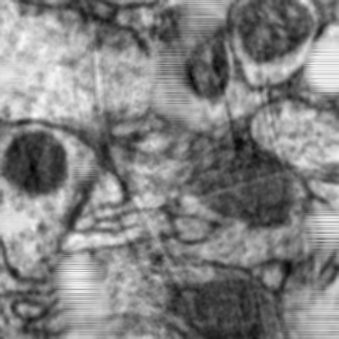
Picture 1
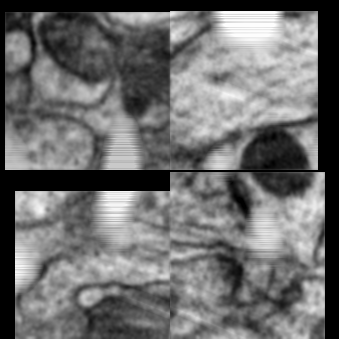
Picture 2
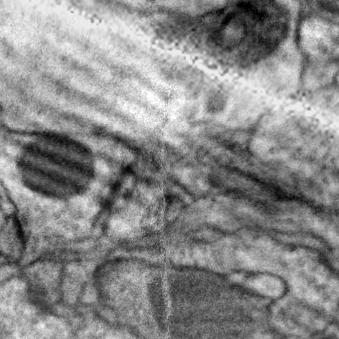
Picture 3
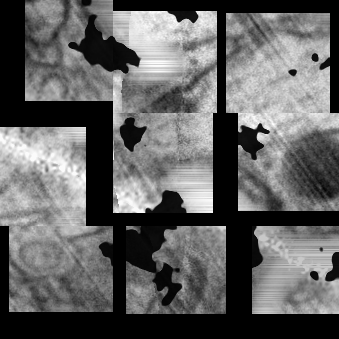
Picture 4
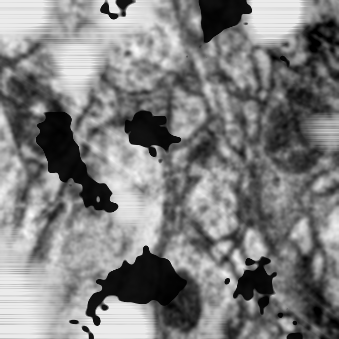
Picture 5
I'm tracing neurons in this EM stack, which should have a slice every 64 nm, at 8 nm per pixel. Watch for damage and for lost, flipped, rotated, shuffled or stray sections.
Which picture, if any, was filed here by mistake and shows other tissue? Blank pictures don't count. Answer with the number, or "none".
none

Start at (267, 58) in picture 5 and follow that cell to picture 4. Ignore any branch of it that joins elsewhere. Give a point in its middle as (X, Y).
(73, 227)

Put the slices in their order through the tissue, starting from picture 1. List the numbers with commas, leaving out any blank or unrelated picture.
1, 2, 3, 4, 5

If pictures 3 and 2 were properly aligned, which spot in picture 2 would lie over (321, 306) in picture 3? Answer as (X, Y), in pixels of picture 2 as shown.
(42, 317)

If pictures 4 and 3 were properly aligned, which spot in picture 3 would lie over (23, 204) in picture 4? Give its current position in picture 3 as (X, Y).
(289, 223)

